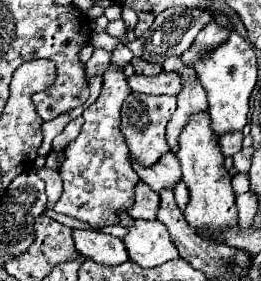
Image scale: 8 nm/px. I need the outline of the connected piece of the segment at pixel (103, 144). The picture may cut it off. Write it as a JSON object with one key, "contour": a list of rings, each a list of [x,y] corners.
{"contour":[[[111,65],[107,73],[103,73],[103,89],[99,99],[83,111],[85,125],[79,137],[65,147],[65,161],[59,169],[63,179],[63,195],[53,205],[55,213],[75,217],[97,229],[117,225],[119,215],[129,213],[133,205],[135,185],[139,183],[139,175],[135,175],[135,169],[129,159],[125,137],[119,129],[121,103],[129,93],[131,89],[123,71]]]}

